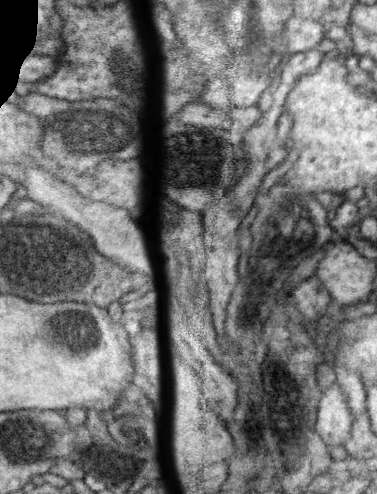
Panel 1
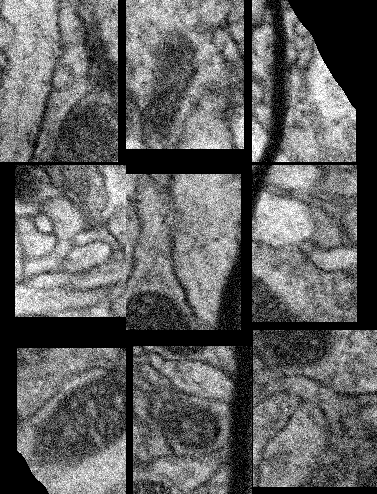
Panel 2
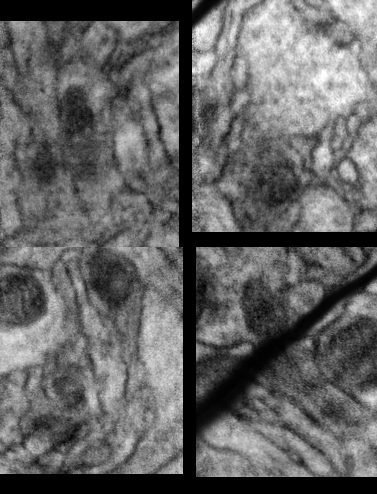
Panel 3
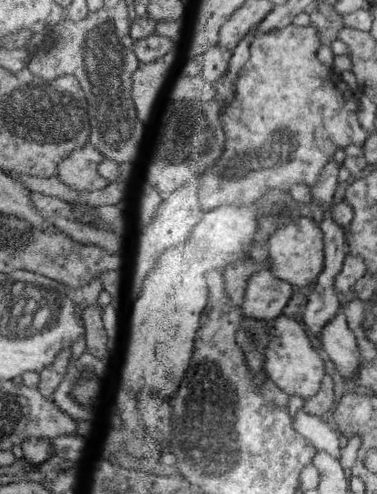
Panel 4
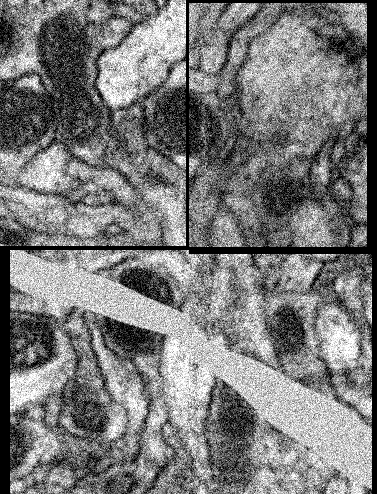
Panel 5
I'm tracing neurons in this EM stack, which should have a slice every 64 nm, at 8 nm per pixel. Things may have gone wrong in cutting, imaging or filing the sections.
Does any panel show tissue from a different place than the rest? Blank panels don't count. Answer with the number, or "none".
none

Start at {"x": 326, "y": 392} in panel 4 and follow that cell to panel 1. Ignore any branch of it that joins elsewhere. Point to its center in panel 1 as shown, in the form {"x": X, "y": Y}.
{"x": 363, "y": 445}

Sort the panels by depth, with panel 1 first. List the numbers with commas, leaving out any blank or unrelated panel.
1, 3, 5, 4, 2

